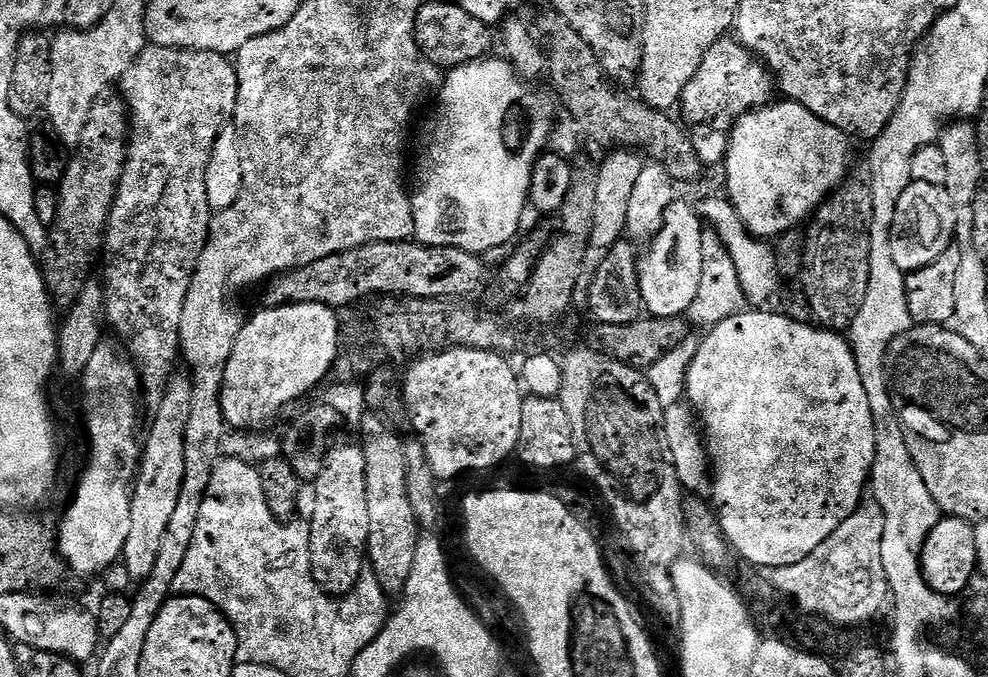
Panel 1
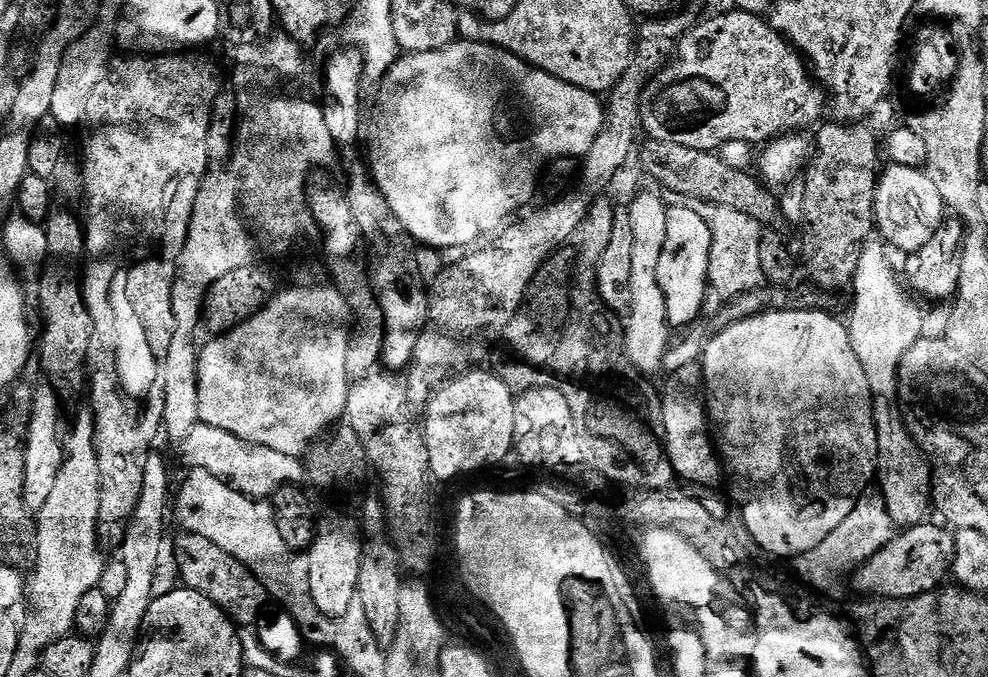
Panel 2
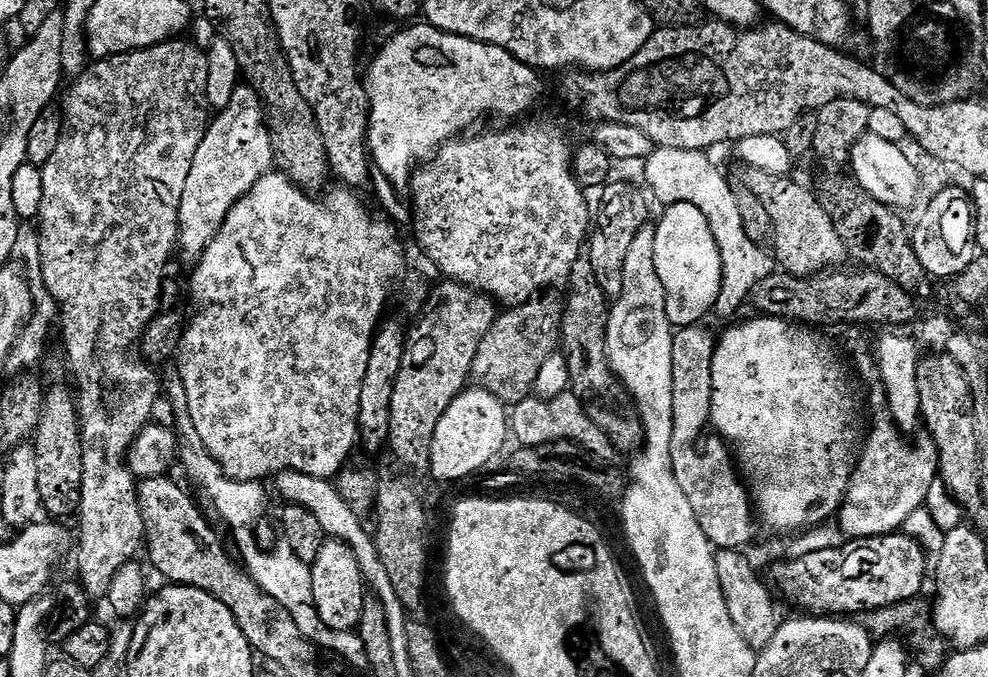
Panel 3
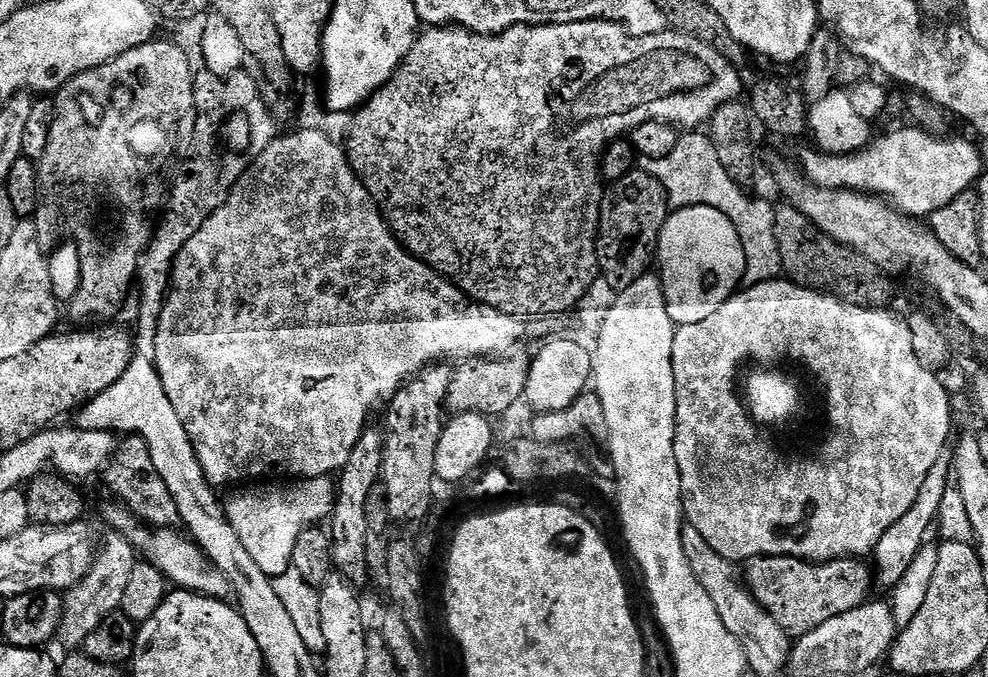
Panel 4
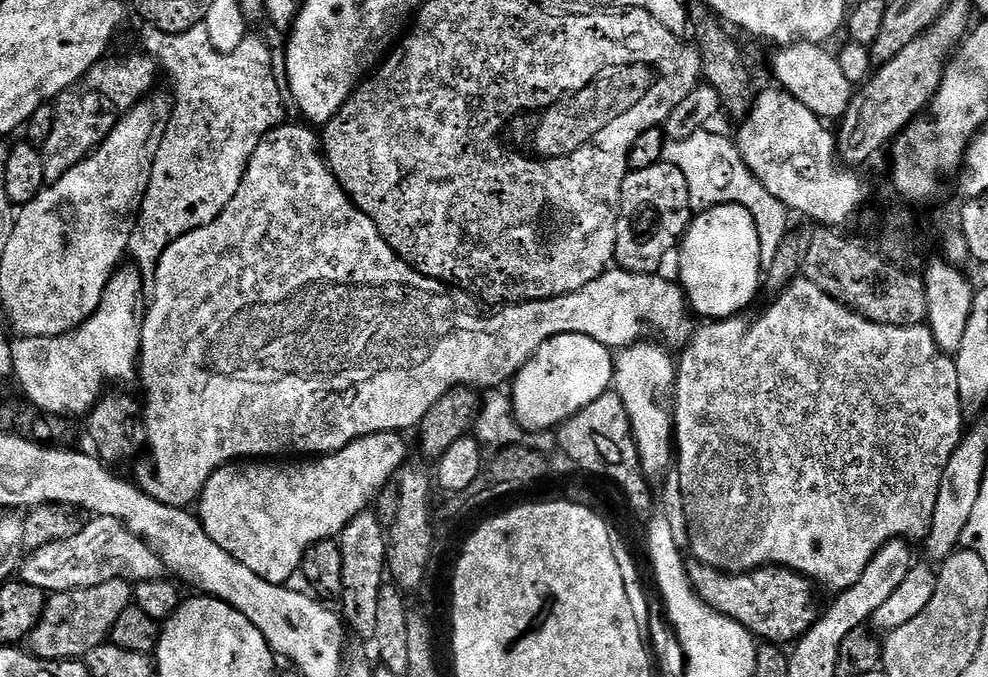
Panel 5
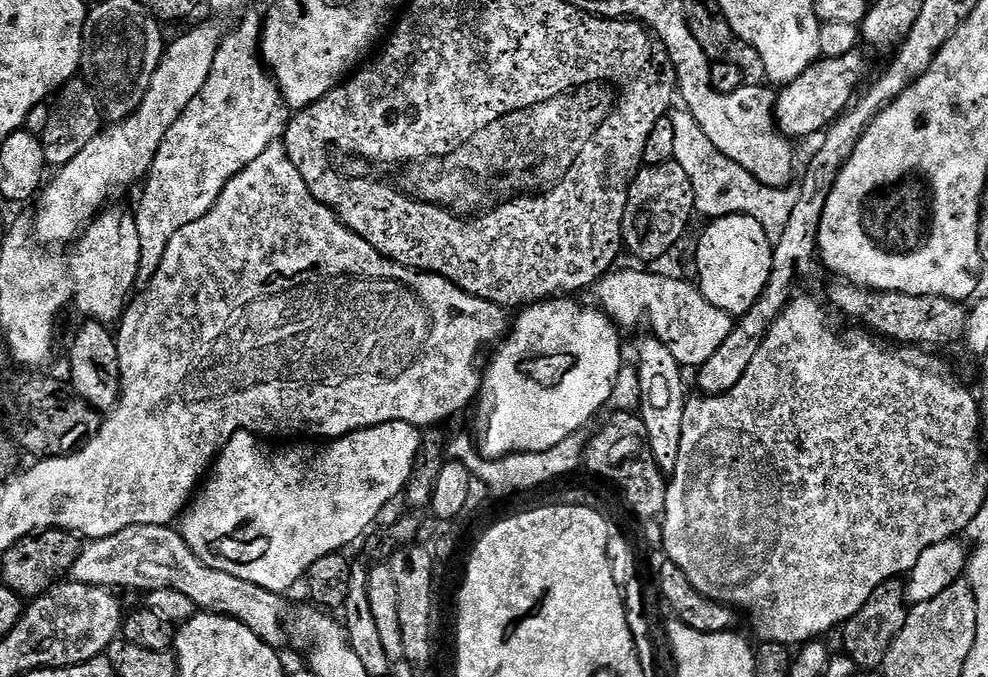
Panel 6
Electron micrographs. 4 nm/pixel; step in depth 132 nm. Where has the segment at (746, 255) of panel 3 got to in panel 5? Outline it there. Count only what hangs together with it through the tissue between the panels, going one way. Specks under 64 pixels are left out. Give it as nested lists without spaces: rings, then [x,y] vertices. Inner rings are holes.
[[[704,129],[688,139],[667,141],[662,162],[676,166],[685,175],[693,209],[701,212],[715,205],[736,204],[750,211],[758,226],[760,267],[767,271],[778,250],[786,242],[788,224],[792,218],[790,210],[754,178],[735,143],[729,137],[726,139],[712,131]]]

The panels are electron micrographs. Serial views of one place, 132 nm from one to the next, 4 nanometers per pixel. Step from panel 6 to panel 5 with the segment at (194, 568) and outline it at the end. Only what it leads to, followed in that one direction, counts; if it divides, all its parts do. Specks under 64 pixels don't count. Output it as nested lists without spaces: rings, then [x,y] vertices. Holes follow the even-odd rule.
[[[98,516],[85,523],[82,534],[66,538],[66,542],[37,548],[25,555],[18,576],[24,583],[38,586],[46,594],[55,594],[75,588],[102,586],[102,582],[111,580],[159,580],[165,572],[163,556],[155,552],[141,536],[136,536],[121,520]]]

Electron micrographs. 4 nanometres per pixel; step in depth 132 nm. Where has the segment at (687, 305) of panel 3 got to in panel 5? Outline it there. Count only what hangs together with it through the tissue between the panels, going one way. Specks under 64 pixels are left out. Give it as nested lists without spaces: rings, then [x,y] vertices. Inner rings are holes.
[[[720,204],[701,211],[688,225],[679,245],[680,276],[678,283],[684,289],[691,311],[705,321],[727,320],[741,315],[743,308],[752,304],[756,291],[762,288],[762,269],[760,267],[759,234],[754,218],[745,206]]]

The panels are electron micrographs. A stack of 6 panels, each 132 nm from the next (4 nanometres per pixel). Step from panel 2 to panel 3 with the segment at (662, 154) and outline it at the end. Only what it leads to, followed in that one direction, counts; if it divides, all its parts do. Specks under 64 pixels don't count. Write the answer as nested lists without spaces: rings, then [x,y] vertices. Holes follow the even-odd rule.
[[[755,170],[747,173],[747,191],[752,192],[762,202],[772,223],[771,247],[774,249],[775,263],[785,273],[798,277],[814,277],[829,270],[839,269],[849,263],[849,254],[842,238],[838,236],[830,214],[822,210],[815,191],[803,188],[791,175],[775,176]]]

